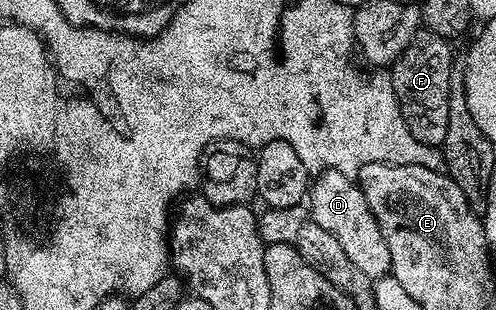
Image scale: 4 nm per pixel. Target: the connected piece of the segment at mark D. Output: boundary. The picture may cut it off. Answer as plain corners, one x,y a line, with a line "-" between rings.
334,169
318,172
309,186
307,208
315,223
323,227
323,231
331,231
331,235
339,239
339,247
343,247
347,259
351,259
351,263
355,263
355,267
359,267
363,275
376,279
390,272
391,253
387,251
379,223
375,215
371,215
371,207
367,207
361,186
350,174

